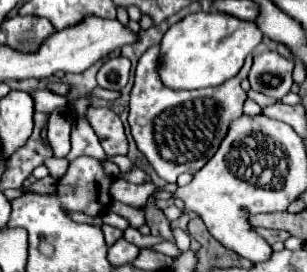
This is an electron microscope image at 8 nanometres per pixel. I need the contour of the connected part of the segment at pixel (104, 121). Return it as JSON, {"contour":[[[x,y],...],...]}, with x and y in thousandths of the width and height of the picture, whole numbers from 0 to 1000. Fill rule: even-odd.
{"contour":[[[293,390],[287,397],[287,449],[300,456],[306,485],[319,493],[326,529],[352,574],[417,559],[417,522],[410,522],[397,441],[358,397],[300,397]]]}

